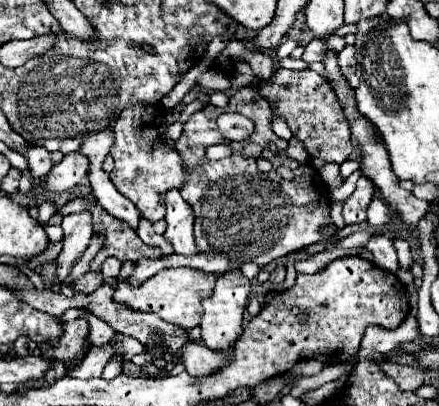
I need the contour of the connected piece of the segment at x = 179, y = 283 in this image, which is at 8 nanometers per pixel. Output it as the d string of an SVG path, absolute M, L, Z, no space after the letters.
M127 260L121 266L121 272L117 276L117 290L113 300L119 304L129 304L133 310L141 312L155 312L159 318L163 318L169 324L175 324L179 328L191 330L199 324L201 320L201 300L207 298L213 290L213 280L217 278L215 274L205 274L195 268L167 268L151 276L149 280L141 282L139 286L131 284L131 274L135 272L135 262Z

